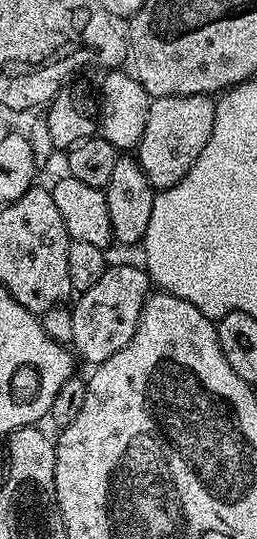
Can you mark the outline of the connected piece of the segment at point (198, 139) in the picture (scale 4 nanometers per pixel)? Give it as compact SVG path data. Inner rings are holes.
M170 95L160 99L152 98L149 118L145 121L145 133L137 148L137 158L145 177L152 187L172 187L189 173L191 166L201 157L209 133L213 133L213 117L216 100L211 95Z

